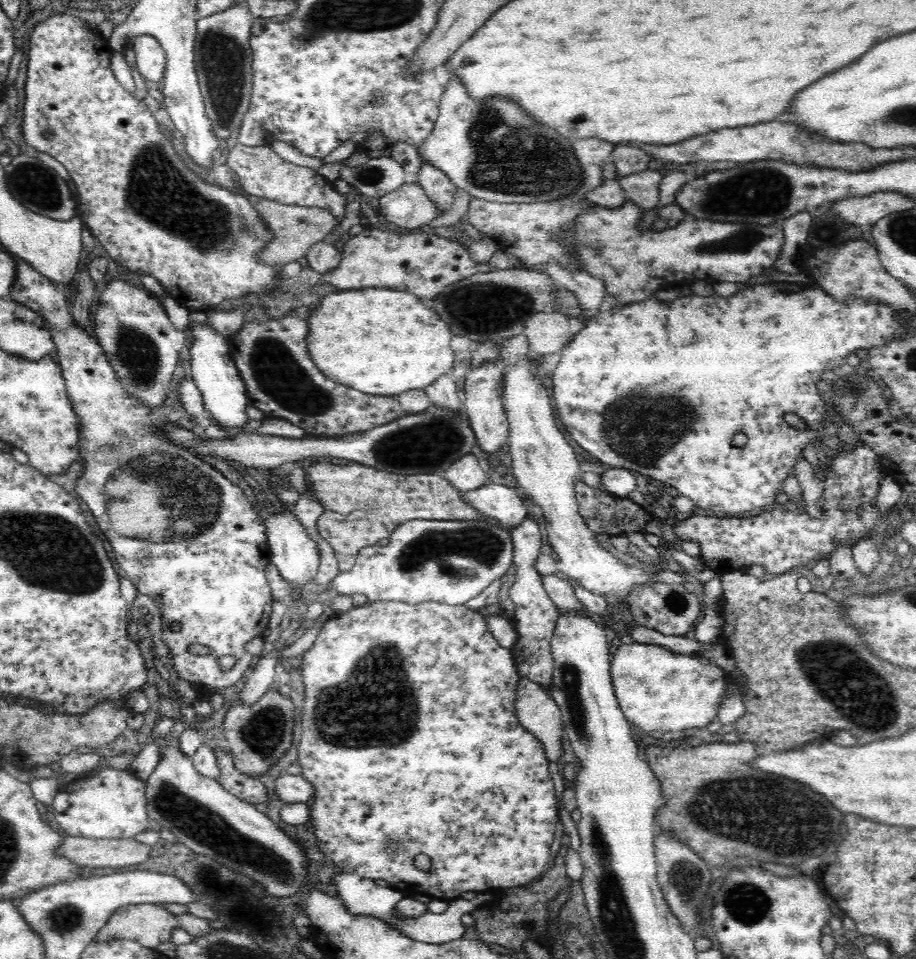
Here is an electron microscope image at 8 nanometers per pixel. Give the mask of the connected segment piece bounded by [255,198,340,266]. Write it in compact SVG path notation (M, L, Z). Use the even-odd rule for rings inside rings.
M263 198L256 203L255 207L260 217L264 219L264 223L268 225L268 231L272 231L272 240L268 242L268 246L256 254L258 260L264 264L282 266L290 261L298 260L305 256L312 244L324 240L340 224L340 219L332 215L328 209L322 209L316 205L307 207L285 205Z

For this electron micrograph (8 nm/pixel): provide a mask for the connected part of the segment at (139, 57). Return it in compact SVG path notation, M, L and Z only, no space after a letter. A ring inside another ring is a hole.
M141 35L132 41L138 72L149 85L156 85L165 74L167 64L165 50L152 36Z

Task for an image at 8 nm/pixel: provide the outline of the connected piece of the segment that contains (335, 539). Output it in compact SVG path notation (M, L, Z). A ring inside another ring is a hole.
M319 462L307 468L306 482L308 489L318 497L317 502L324 509L324 514L318 518L319 535L330 544L336 554L342 571L350 570L356 565L357 555L364 549L376 545L382 538L390 538L392 532L400 524L412 520L446 520L446 521L481 521L485 518L478 510L462 499L461 492L453 488L444 475L438 473L399 475L378 470L365 464L334 465Z

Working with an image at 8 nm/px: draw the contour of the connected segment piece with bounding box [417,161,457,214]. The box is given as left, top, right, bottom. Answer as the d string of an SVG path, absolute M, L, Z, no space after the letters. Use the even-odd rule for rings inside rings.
M421 161L420 170L417 172L419 185L425 190L428 199L434 201L442 214L454 202L454 193L457 186L452 183L444 171L432 166L426 161Z

